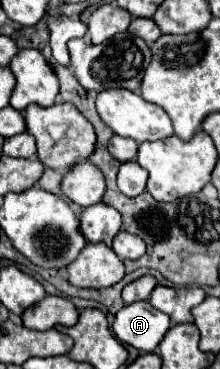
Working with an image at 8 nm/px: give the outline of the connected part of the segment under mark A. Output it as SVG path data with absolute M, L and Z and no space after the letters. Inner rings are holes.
M148 300L144 302L134 302L134 304L128 304L124 306L118 314L116 314L116 320L114 320L114 334L116 338L122 342L122 344L128 344L128 346L134 346L136 350L140 352L154 352L160 344L160 340L164 338L164 334L168 332L170 328L170 320L168 316L164 316L164 312L158 312L156 308L152 308L152 304Z

